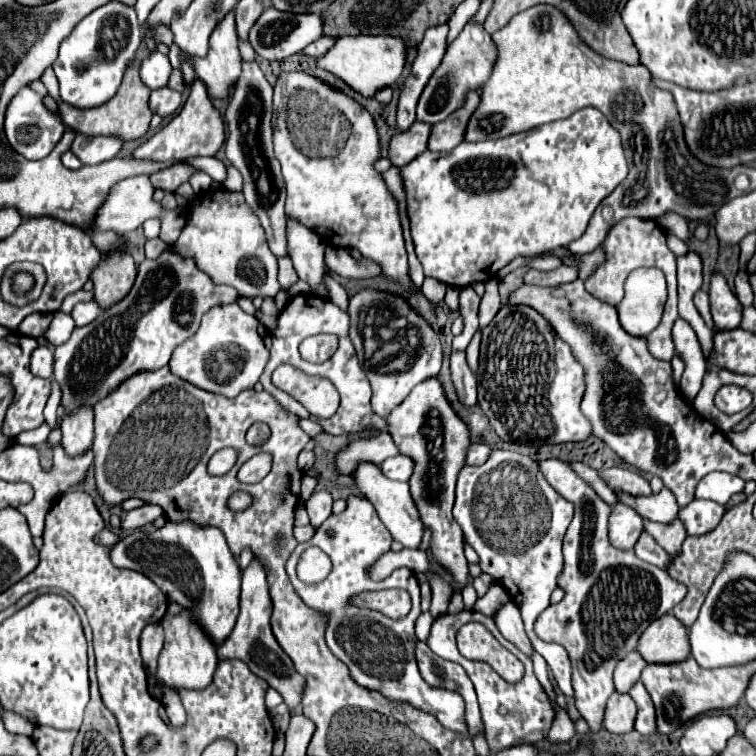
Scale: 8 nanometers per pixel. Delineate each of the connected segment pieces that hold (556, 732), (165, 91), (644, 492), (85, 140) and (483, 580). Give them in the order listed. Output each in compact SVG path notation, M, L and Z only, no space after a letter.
M549 698L549 702L553 704L553 710L555 710L555 720L553 720L553 728L549 730L549 740L551 742L567 742L575 736L575 728L573 728L573 722L569 718L569 714L557 706L555 700Z
M163 86L163 88L157 88L151 92L151 100L149 100L149 106L153 110L153 114L159 114L159 116L171 116L177 112L177 108L181 106L181 94L177 90L171 90L169 86Z
M609 468L601 470L601 478L609 484L611 490L623 490L631 496L649 496L653 494L649 480L641 474L627 470L627 468Z
M77 134L71 152L81 160L81 164L101 164L105 160L111 160L121 150L123 140L117 140L117 136L85 136Z
M481 572L477 578L473 578L473 586L477 590L477 596L483 596L491 586L493 586L493 578L485 572Z

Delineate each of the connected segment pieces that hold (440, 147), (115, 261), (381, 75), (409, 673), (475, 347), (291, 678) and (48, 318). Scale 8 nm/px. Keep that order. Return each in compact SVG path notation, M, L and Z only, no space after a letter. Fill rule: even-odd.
M469 92L463 108L453 112L453 116L445 118L441 124L433 124L427 148L435 152L451 152L457 144L461 144L465 140L465 128L469 116L477 110L477 104L479 104L479 94Z
M113 254L107 260L101 260L91 274L95 284L95 300L101 304L101 310L111 308L117 300L123 300L129 294L129 288L133 288L135 276L137 266L129 254Z
M341 36L335 46L319 58L319 66L341 78L347 86L357 90L363 96L373 96L377 90L385 86L395 86L399 80L405 62L407 62L407 50L409 46L405 44L403 38L397 36Z
M349 496L347 508L341 514L331 514L317 530L315 536L295 548L291 558L287 560L287 574L289 580L293 580L295 592L303 598L303 602L315 610L329 614L329 626L327 626L327 646L329 650L349 666L353 680L367 688L377 690L389 700L409 700L417 708L433 714L447 730L457 732L461 736L469 736L465 728L465 702L461 700L459 692L445 692L441 688L433 688L425 684L425 680L419 674L417 660L415 660L415 620L421 614L421 598L419 598L419 582L415 574L409 568L397 568L393 570L385 580L373 580L369 576L369 566L373 566L381 554L391 550L391 534L383 526L381 518L377 516L373 504L365 500L363 496ZM333 530L333 536L329 538L327 532ZM309 546L319 546L333 562L331 576L327 576L321 584L301 584L295 574L295 564L303 550ZM383 588L403 588L411 594L413 608L409 616L401 620L391 620L379 612L373 610L357 610L347 606L347 600L361 592L361 590L383 590Z
M479 324L479 330L475 332L475 336L473 336L473 340L471 340L471 344L467 346L467 364L469 364L469 368L475 372L477 370L477 366L479 366L479 342L481 342L481 324Z
M251 560L251 564L243 572L243 584L241 584L241 614L237 618L235 628L231 634L219 644L217 656L219 658L237 658L243 660L253 674L263 678L269 686L273 686L285 700L287 708L293 710L301 702L301 692L303 692L303 678L295 672L291 658L281 650L277 644L273 632L271 632L271 610L273 602L269 596L267 588L267 578L265 578L265 568L261 568L259 560Z
M34 313L26 317L19 325L17 332L24 336L38 338L45 334L53 319L53 313L41 314Z

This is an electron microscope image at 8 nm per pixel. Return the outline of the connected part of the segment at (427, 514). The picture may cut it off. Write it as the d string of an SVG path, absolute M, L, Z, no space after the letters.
M437 376L423 380L413 388L407 400L385 418L387 432L397 444L399 452L415 460L415 472L409 480L411 496L419 508L425 528L431 528L431 550L433 558L453 572L457 584L453 588L463 588L469 582L467 560L463 556L463 532L455 522L451 508L455 500L455 482L465 466L465 456L471 446L469 426L457 416L451 402L445 396L445 390Z

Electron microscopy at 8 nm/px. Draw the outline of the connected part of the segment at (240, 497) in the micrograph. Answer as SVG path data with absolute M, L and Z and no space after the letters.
M235 492L229 498L229 506L233 508L233 512L243 512L249 508L249 504L251 504L251 496L247 492Z

